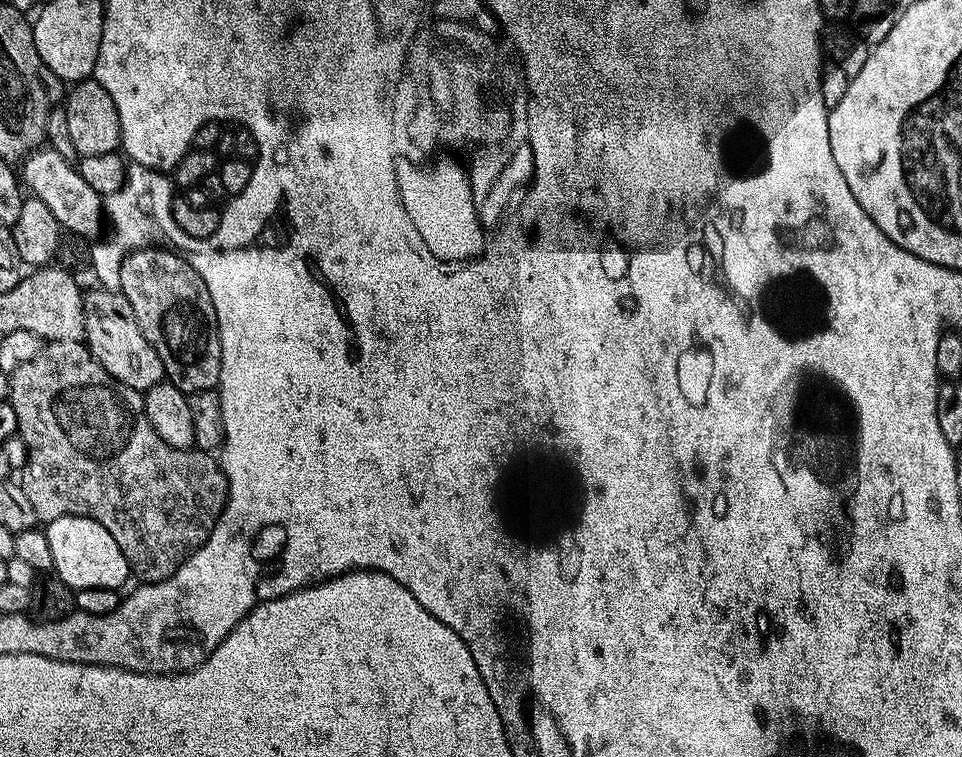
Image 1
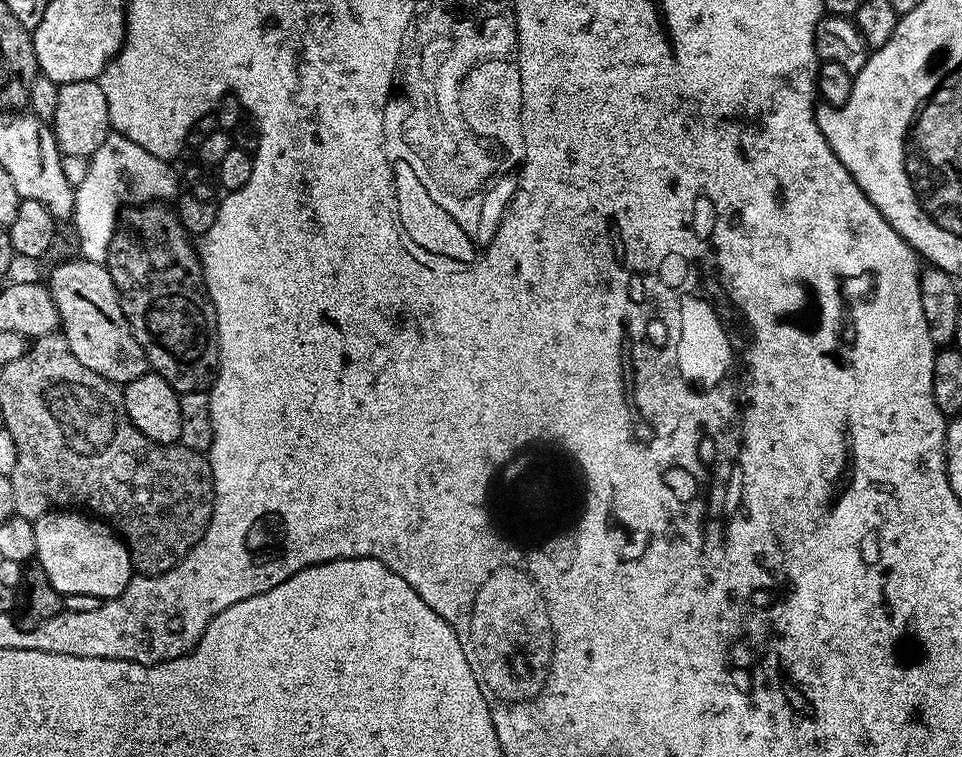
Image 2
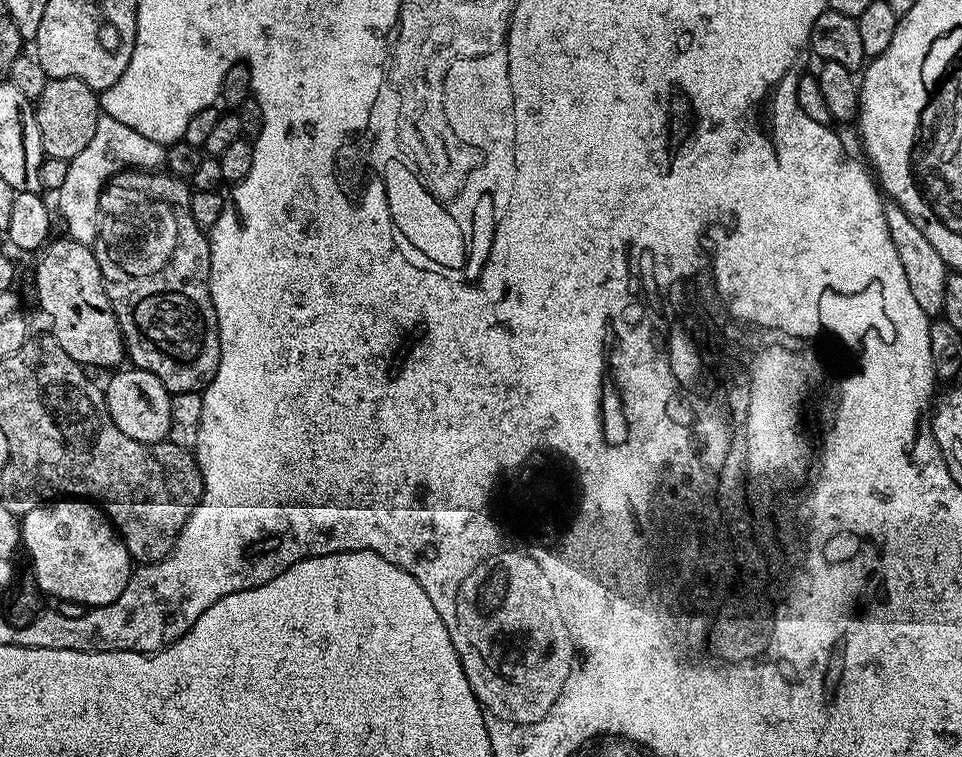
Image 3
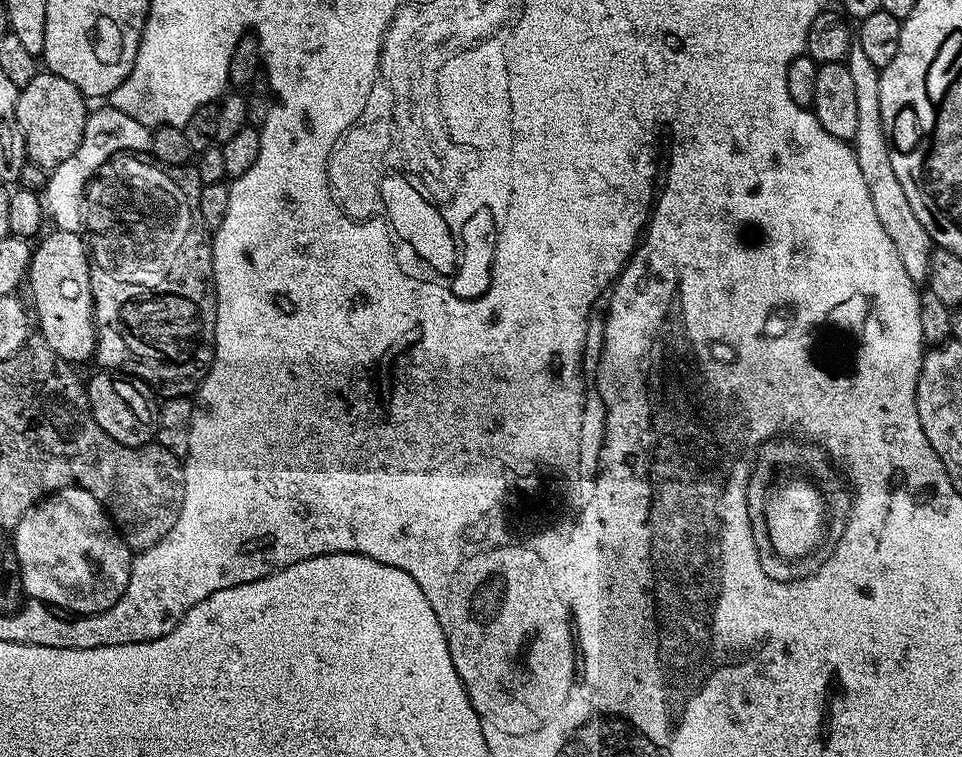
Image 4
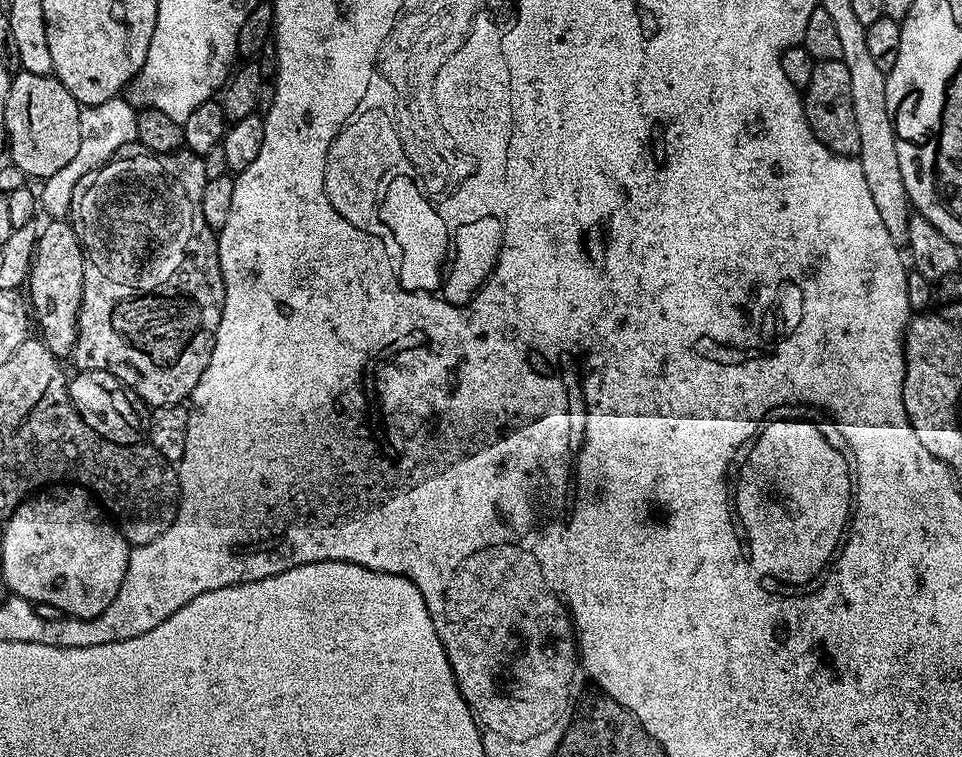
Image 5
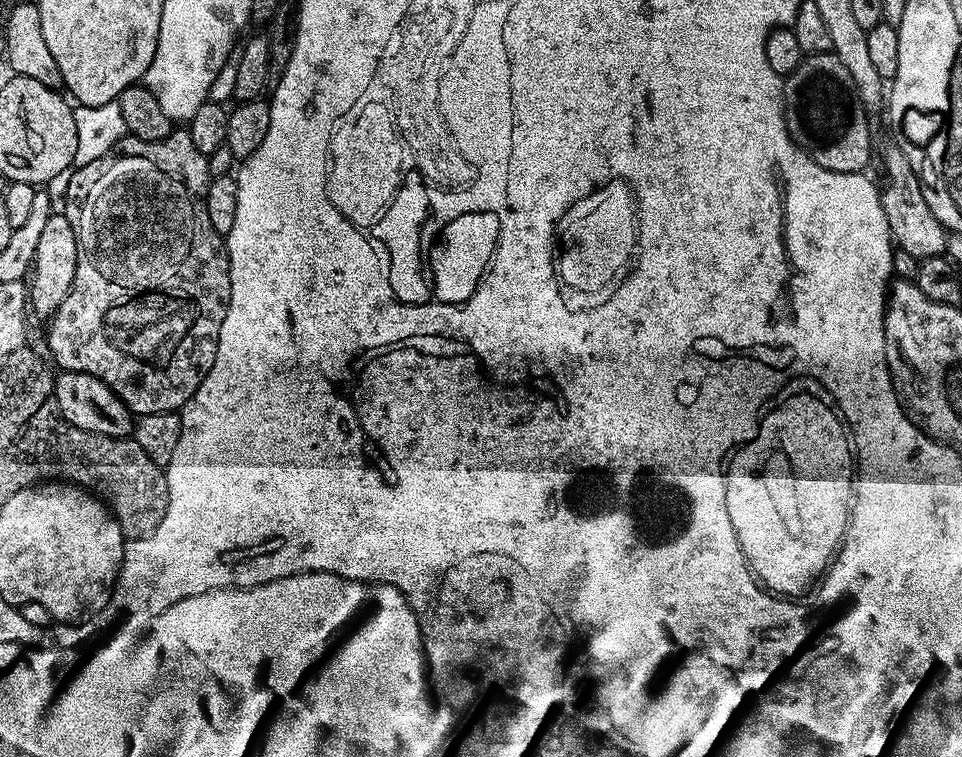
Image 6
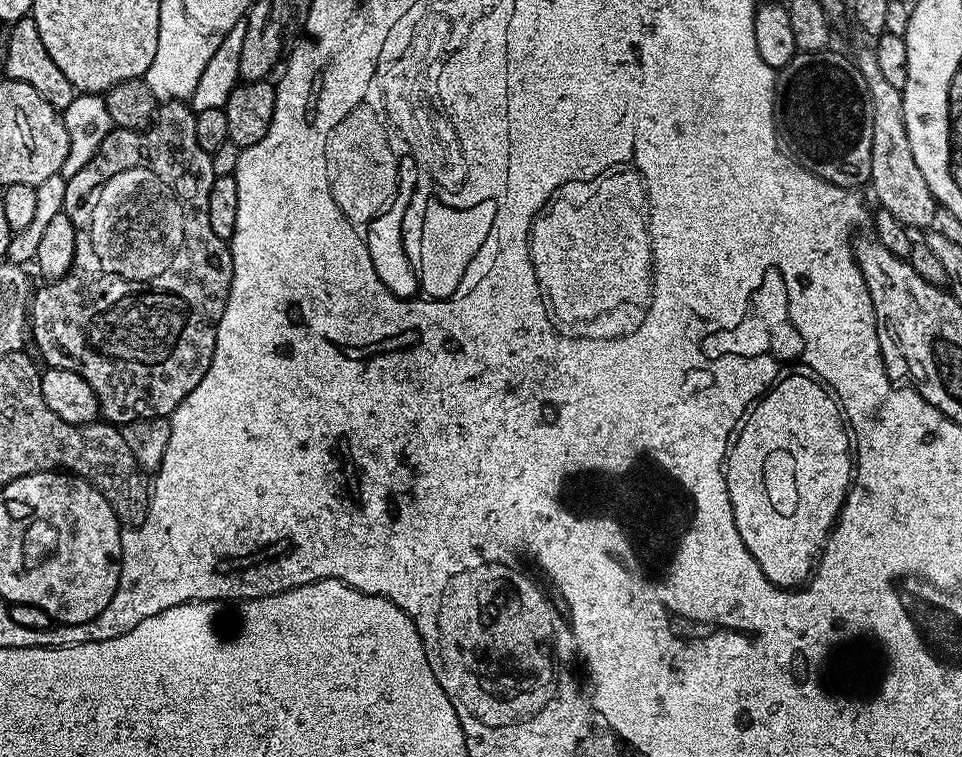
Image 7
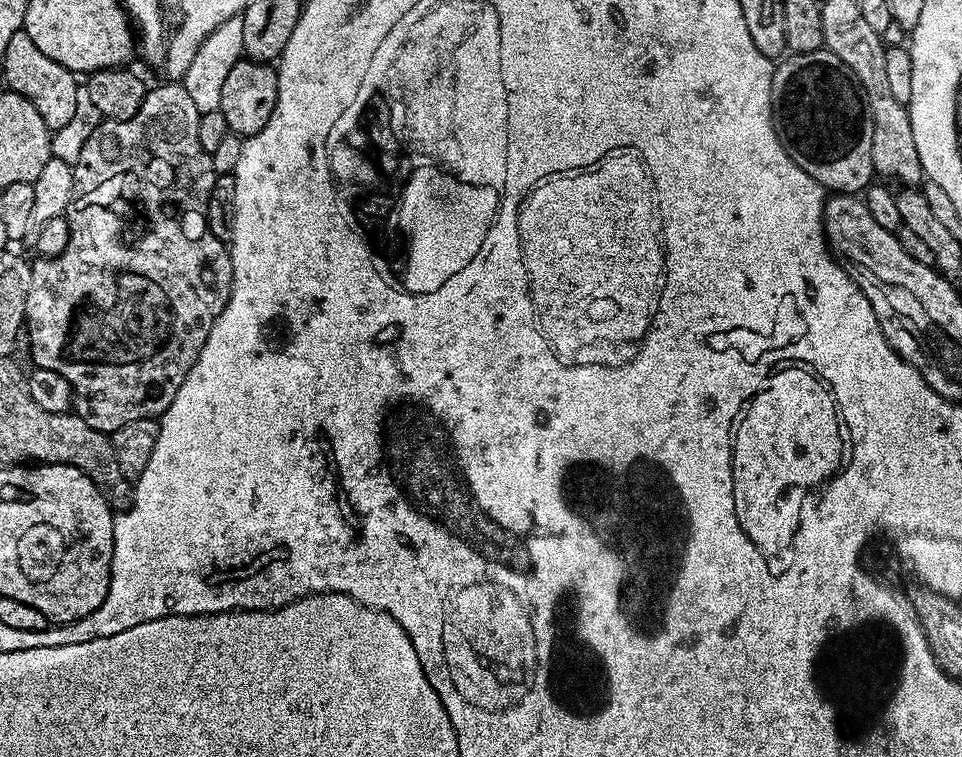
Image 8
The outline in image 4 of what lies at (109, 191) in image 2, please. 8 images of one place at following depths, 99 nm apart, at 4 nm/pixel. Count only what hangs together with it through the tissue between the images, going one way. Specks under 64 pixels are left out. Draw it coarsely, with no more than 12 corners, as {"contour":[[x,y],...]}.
{"contour":[[115,106],[93,109],[78,150],[42,193],[61,232],[83,229],[84,193],[112,157],[152,132]]}

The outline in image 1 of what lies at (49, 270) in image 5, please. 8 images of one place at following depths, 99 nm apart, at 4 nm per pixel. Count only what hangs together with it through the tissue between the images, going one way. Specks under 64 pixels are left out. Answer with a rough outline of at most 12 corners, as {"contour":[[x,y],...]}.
{"contour":[[123,292],[84,297],[83,343],[143,394],[165,379]]}

